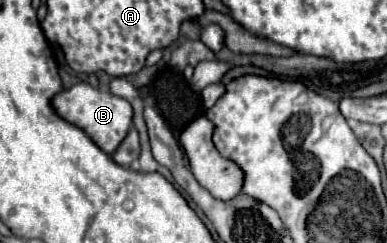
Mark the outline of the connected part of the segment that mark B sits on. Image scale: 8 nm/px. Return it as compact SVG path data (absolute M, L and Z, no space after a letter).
M79 82L73 88L59 92L53 98L53 108L67 122L83 128L93 138L93 142L107 154L113 154L119 148L119 144L123 142L123 138L127 136L127 132L133 124L133 108L127 100L123 100L111 92L101 92L85 82Z

